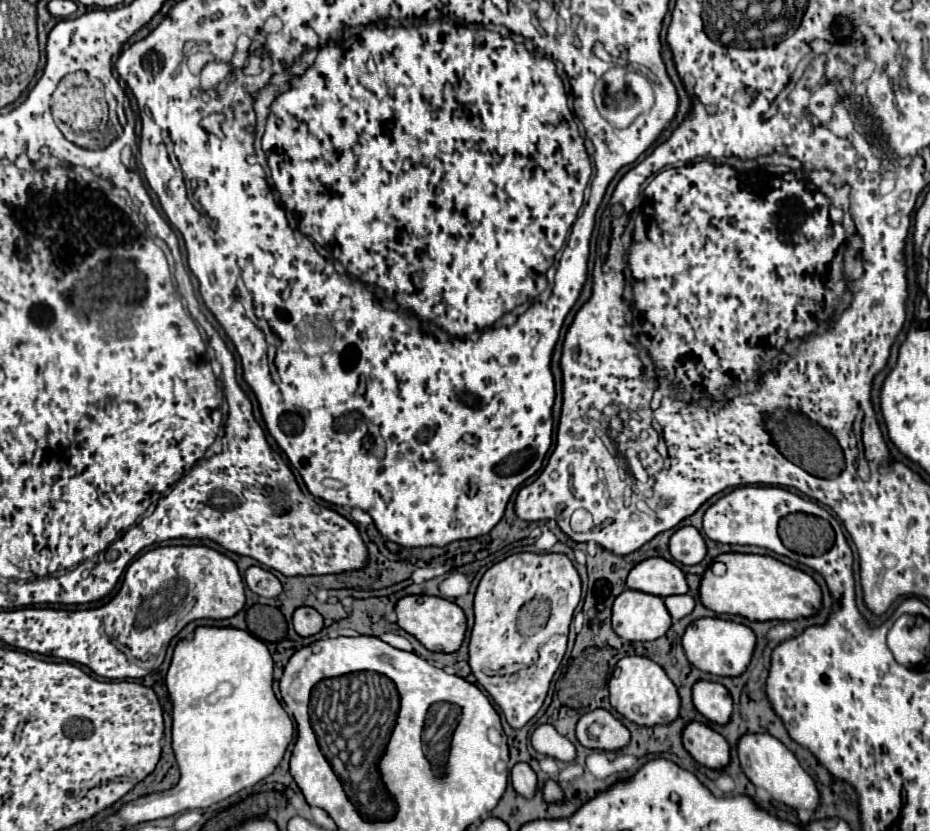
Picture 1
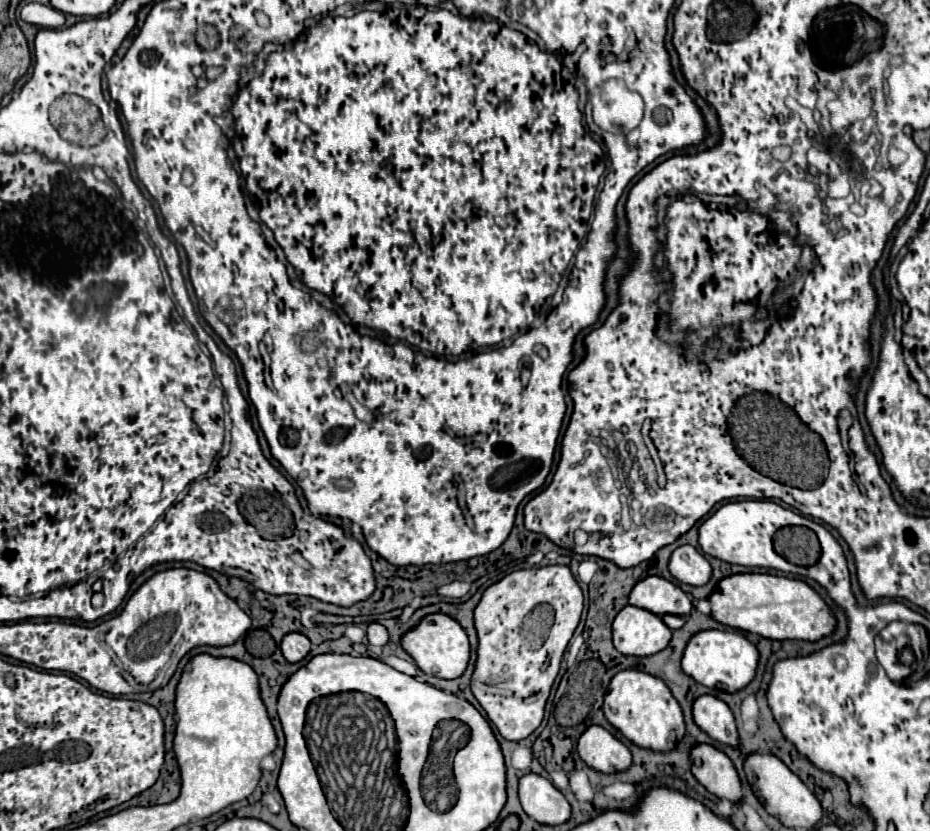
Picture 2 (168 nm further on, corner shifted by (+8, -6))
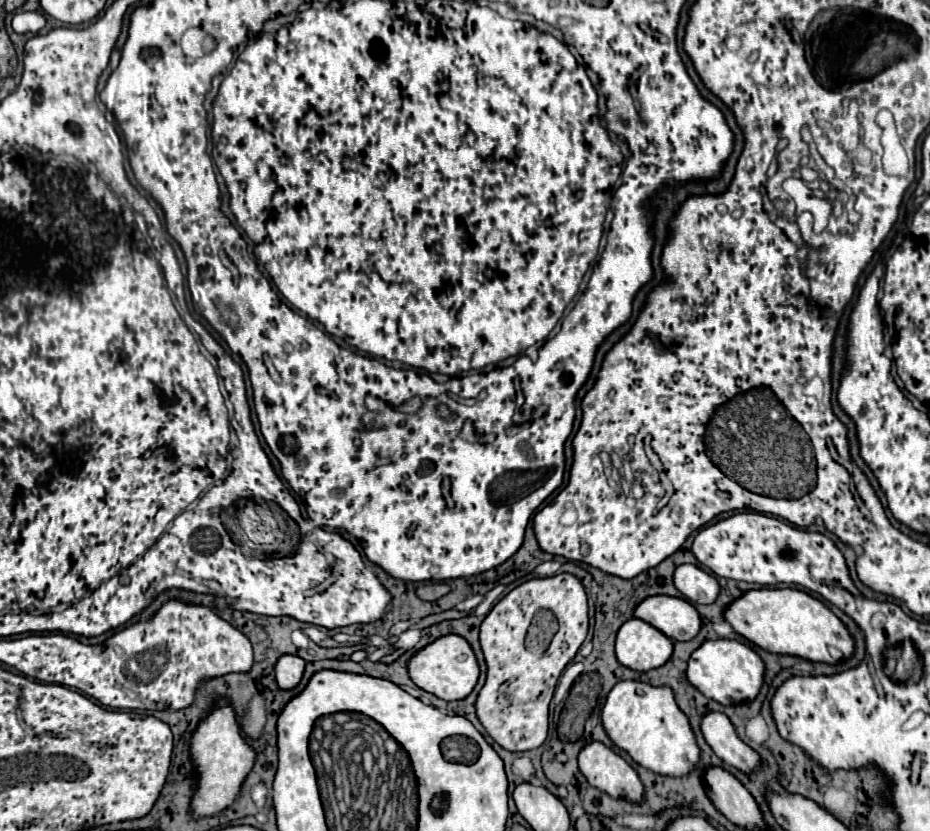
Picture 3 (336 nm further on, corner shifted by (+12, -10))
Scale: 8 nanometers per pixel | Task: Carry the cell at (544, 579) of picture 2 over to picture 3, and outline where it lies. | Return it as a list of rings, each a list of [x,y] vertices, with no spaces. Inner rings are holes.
[[[556,574],[552,578],[528,580],[528,582],[520,584],[518,588],[514,588],[508,596],[504,596],[492,608],[492,612],[484,618],[484,622],[480,626],[480,644],[482,644],[482,652],[484,652],[484,658],[486,658],[488,674],[486,674],[486,684],[484,684],[482,692],[478,694],[478,700],[476,700],[476,714],[478,714],[478,720],[484,726],[484,730],[504,750],[526,752],[526,750],[540,748],[546,742],[546,736],[548,736],[548,706],[550,706],[556,682],[558,682],[562,670],[574,660],[576,652],[580,650],[582,642],[586,640],[586,634],[588,634],[588,596],[586,596],[586,590],[584,590],[582,582],[572,574]],[[540,608],[552,608],[554,616],[560,618],[560,630],[552,638],[546,652],[534,654],[534,652],[526,650],[524,638],[526,638],[526,632],[528,632],[528,626],[530,626],[534,614]]]

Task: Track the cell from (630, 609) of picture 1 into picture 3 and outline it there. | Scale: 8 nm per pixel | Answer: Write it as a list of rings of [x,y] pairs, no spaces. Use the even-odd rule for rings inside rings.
[[[628,620],[616,638],[618,662],[636,672],[660,668],[670,660],[674,642],[644,620]]]

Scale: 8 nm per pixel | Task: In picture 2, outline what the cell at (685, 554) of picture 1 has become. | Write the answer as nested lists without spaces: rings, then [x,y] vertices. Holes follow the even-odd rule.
[[[690,544],[678,546],[668,562],[668,570],[670,574],[684,582],[684,584],[692,584],[692,586],[702,586],[708,582],[712,568],[708,564],[708,560]]]

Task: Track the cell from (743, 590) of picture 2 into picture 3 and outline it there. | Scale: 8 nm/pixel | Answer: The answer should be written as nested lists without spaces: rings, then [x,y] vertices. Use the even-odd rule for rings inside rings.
[[[796,588],[750,590],[728,606],[724,618],[746,640],[774,654],[798,656],[808,662],[824,664],[832,664],[832,656],[828,652],[830,646],[842,650],[846,658],[854,654],[854,640],[846,626],[842,624],[842,620],[832,610],[828,610],[820,600]]]

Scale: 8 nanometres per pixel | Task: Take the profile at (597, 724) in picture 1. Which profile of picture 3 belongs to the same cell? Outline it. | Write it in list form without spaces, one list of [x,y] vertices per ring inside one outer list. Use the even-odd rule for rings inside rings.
[[[602,742],[588,744],[580,752],[578,764],[590,786],[606,792],[612,798],[642,802],[644,786],[634,768]]]

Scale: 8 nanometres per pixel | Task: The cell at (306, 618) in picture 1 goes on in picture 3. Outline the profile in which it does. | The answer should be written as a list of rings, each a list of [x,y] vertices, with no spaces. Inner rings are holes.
[[[284,654],[284,656],[280,656],[280,660],[278,660],[274,670],[276,670],[276,682],[278,682],[280,690],[292,690],[302,680],[304,660],[298,658],[298,656]]]

